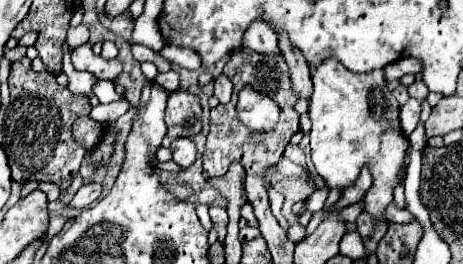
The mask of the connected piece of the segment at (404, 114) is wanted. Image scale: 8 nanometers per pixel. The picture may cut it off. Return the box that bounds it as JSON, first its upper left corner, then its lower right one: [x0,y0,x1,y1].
[399,99,421,137]

